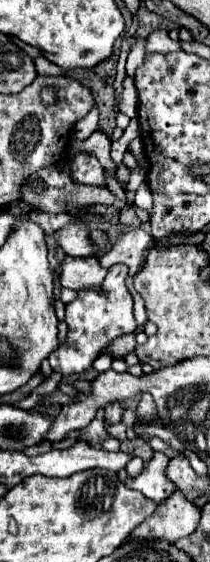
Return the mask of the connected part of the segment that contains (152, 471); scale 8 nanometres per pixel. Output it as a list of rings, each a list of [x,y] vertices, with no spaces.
[[[154,452],[154,456],[144,462],[144,468],[138,476],[128,476],[124,480],[124,484],[128,488],[134,488],[136,492],[142,492],[146,498],[154,500],[156,504],[160,504],[162,500],[166,500],[172,492],[174,492],[174,484],[166,478],[164,470],[168,464],[168,456],[162,452]]]

